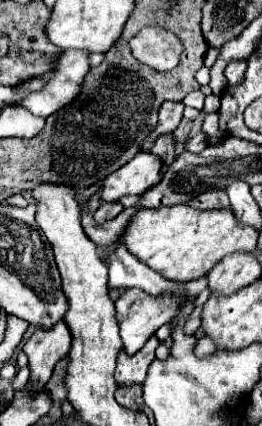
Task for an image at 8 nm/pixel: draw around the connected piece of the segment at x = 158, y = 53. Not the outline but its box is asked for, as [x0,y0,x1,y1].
[130,26,184,70]

